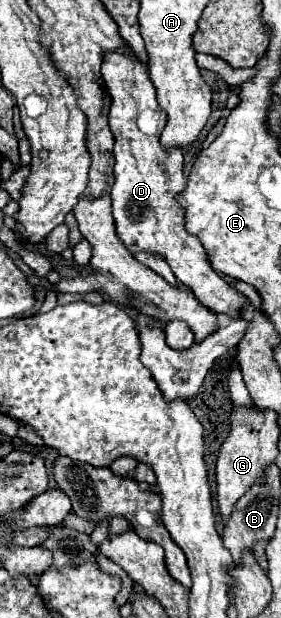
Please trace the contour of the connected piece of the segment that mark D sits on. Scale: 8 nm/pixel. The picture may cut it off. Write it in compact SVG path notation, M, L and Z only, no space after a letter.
M113 51L107 53L105 61L103 61L103 79L107 85L107 91L111 95L111 113L109 113L109 125L111 131L115 135L115 147L113 147L113 155L115 155L115 183L113 183L113 191L111 191L111 199L113 199L113 217L115 217L115 225L119 231L119 239L127 245L127 249L131 249L131 253L137 251L155 251L161 253L167 263L171 265L175 277L187 285L189 289L193 289L195 297L207 305L209 309L217 311L217 313L225 313L229 317L239 319L239 315L243 315L243 305L249 303L249 299L235 291L209 263L207 251L203 249L203 245L199 243L197 237L189 235L185 229L185 209L179 205L179 201L175 199L177 193L181 193L185 189L185 179L183 179L183 153L179 147L171 147L165 149L159 141L161 131L167 123L167 113L161 111L161 107L157 105L157 97L155 97L155 87L147 75L147 69L141 65L141 61L135 55L129 55L127 51Z

